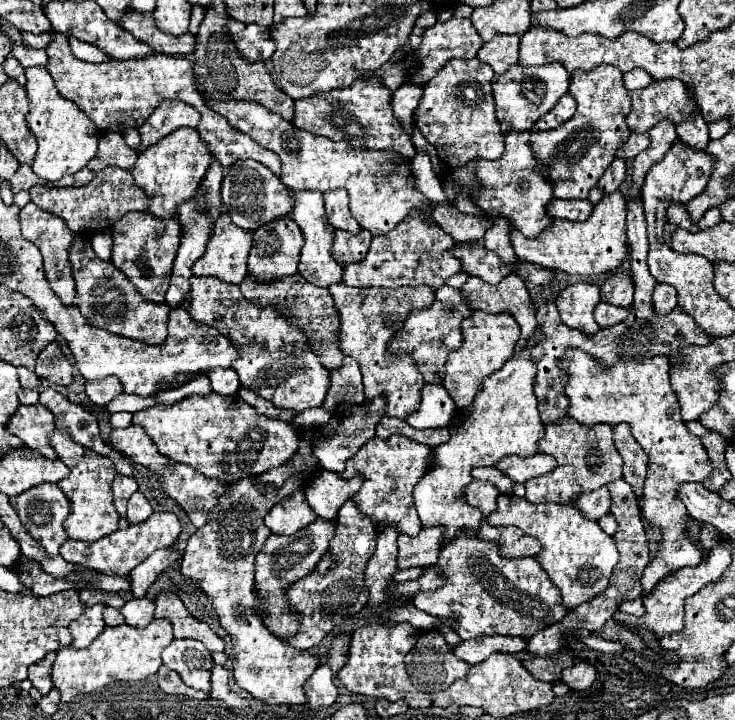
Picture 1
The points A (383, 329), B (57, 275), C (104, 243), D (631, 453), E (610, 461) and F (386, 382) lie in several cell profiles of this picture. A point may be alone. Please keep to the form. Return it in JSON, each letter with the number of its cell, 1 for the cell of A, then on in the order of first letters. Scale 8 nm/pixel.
{"A":1,"B":2,"C":3,"D":4,"E":5,"F":1}

